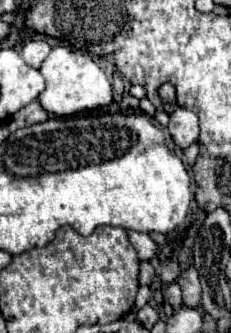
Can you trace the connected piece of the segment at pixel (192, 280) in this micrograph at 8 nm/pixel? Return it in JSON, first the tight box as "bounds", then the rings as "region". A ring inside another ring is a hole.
{"bounds":[177,268,201,308],"region":[[[195,268],[183,270],[181,276],[177,278],[177,284],[181,286],[181,292],[183,292],[183,304],[187,308],[197,308],[201,304],[201,286],[199,286],[199,276]]]}

